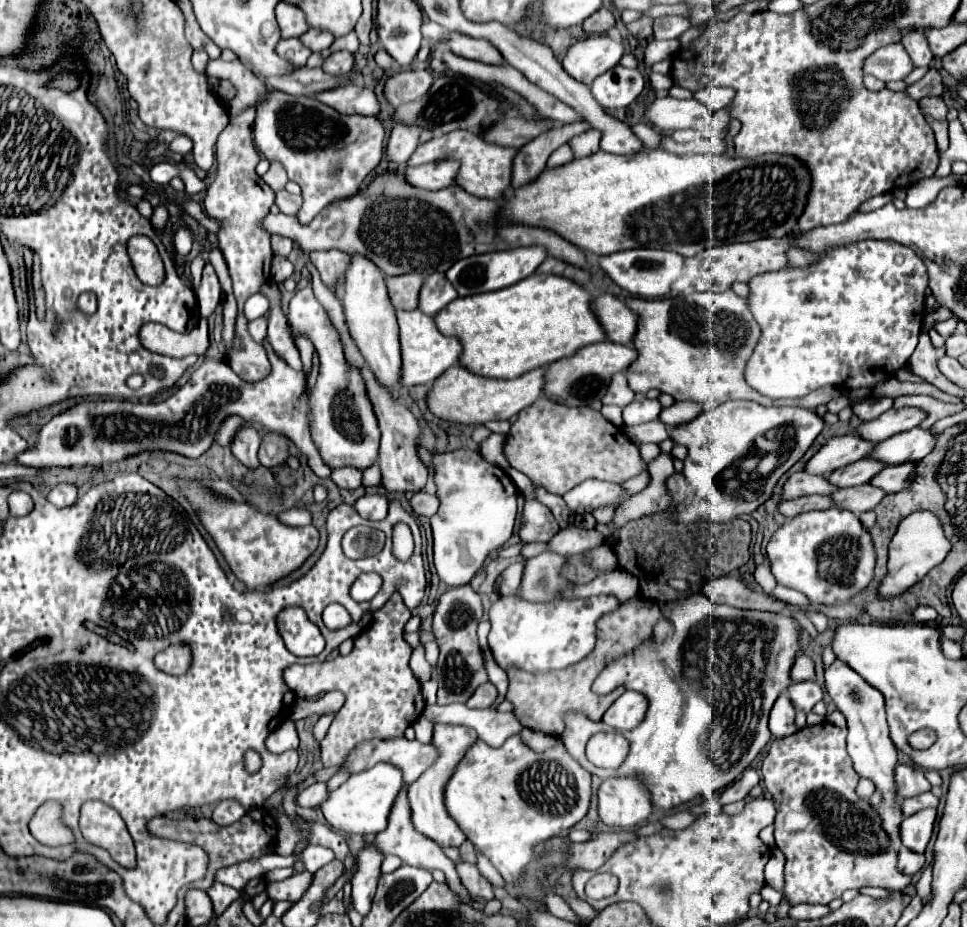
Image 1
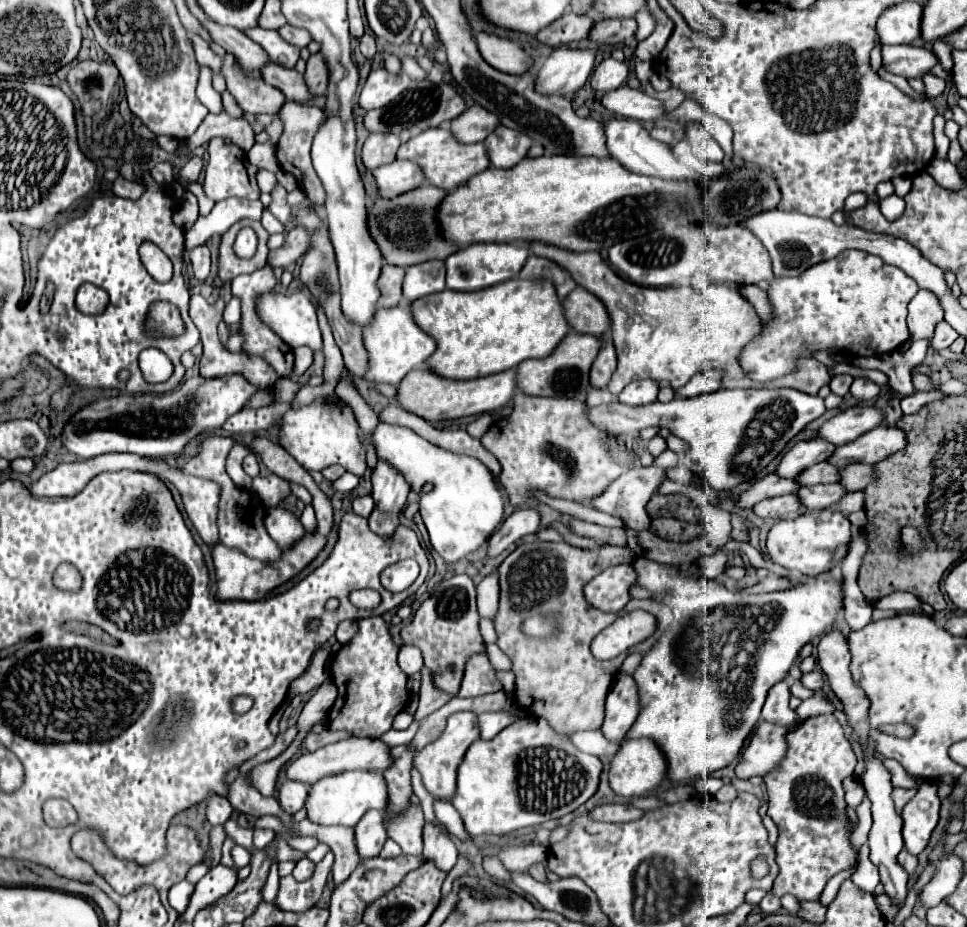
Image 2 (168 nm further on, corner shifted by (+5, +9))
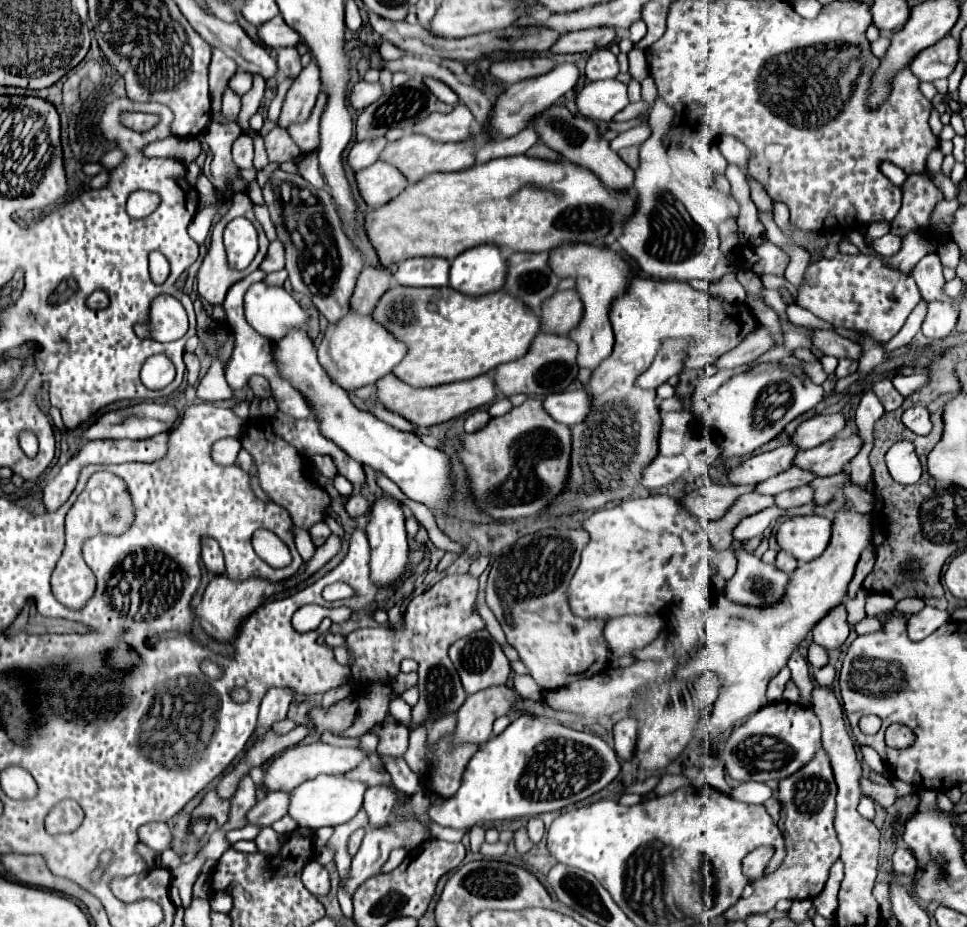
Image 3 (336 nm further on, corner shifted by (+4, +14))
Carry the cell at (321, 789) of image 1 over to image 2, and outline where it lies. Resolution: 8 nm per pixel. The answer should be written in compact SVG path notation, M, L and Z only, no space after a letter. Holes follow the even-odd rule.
M288 780L278 790L278 804L284 812L290 814L290 808L302 808L304 806L306 796L308 796L308 786L304 782Z

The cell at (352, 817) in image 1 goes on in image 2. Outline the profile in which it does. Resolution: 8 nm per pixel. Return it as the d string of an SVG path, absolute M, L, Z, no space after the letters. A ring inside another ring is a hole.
M354 770L354 772L344 772L344 774L338 774L338 776L326 776L320 782L312 784L304 806L306 806L306 812L308 812L308 820L314 822L314 824L356 826L358 820L366 814L366 810L370 810L370 808L384 810L386 800L388 800L386 782L384 782L380 772Z

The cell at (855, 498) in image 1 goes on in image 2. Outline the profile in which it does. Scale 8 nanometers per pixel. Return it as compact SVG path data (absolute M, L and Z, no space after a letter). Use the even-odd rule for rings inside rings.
M822 484L822 486L802 486L796 494L806 510L822 510L832 502L840 500L846 492L842 490L840 484Z

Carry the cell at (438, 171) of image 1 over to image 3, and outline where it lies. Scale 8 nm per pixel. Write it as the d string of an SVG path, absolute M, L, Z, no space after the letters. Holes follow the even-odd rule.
M377 161L371 167L357 171L355 177L361 197L371 207L387 205L387 201L393 201L409 185L407 177L403 177L399 169L383 161Z

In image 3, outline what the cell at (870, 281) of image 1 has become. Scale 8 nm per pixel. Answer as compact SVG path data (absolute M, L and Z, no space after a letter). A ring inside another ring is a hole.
M841 251L833 259L823 257L811 263L803 273L795 297L799 307L811 311L819 319L833 323L835 327L869 335L881 343L899 333L919 301L921 293L911 275L889 267L875 253L847 255Z

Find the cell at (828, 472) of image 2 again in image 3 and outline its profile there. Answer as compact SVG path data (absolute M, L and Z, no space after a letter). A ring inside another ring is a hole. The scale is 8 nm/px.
M793 465L791 469L783 471L781 475L775 475L771 479L759 483L755 487L755 491L763 493L763 495L779 495L781 491L795 489L795 487L801 487L801 485L809 485L813 479L815 479L813 473L805 473L805 469L797 469L797 465Z

